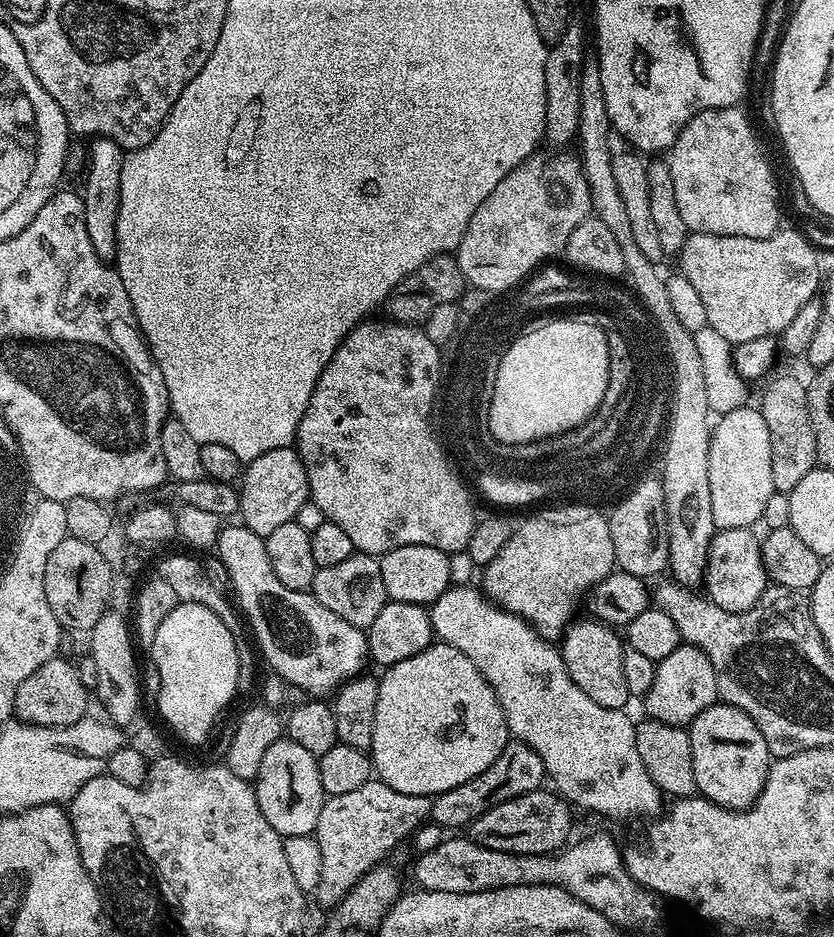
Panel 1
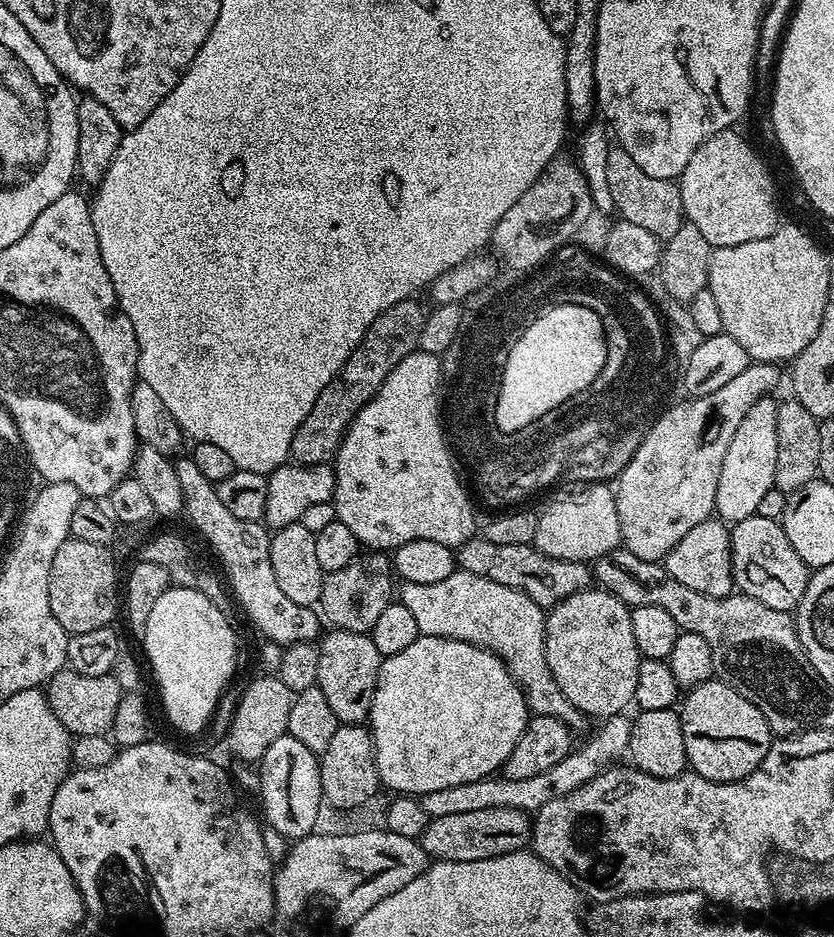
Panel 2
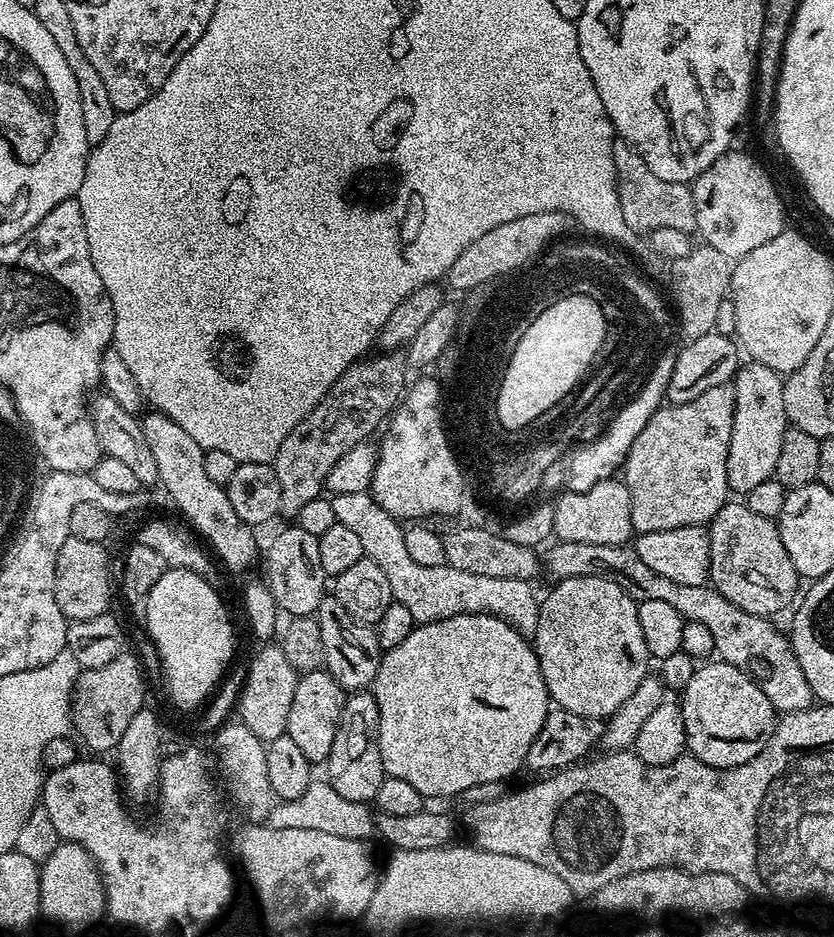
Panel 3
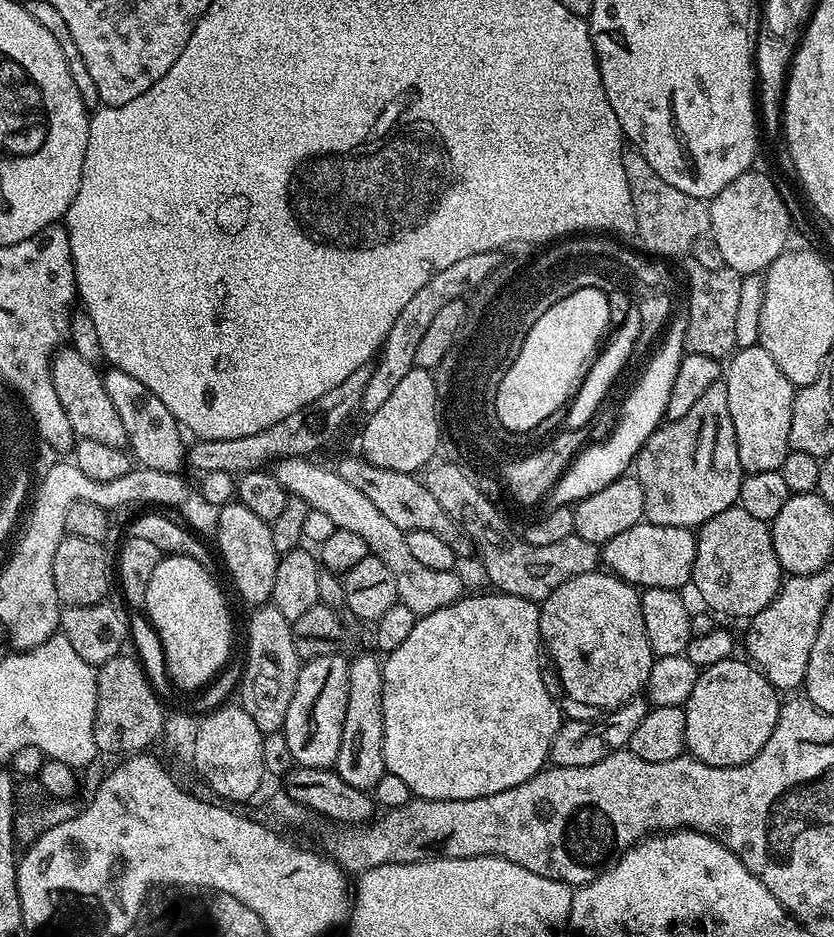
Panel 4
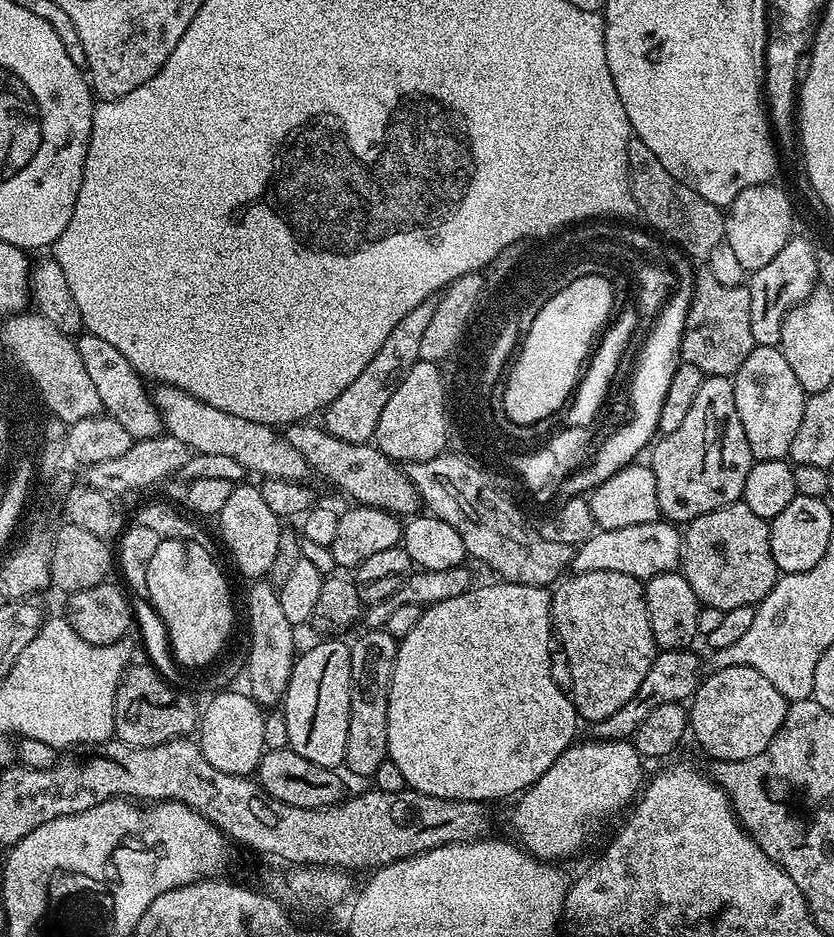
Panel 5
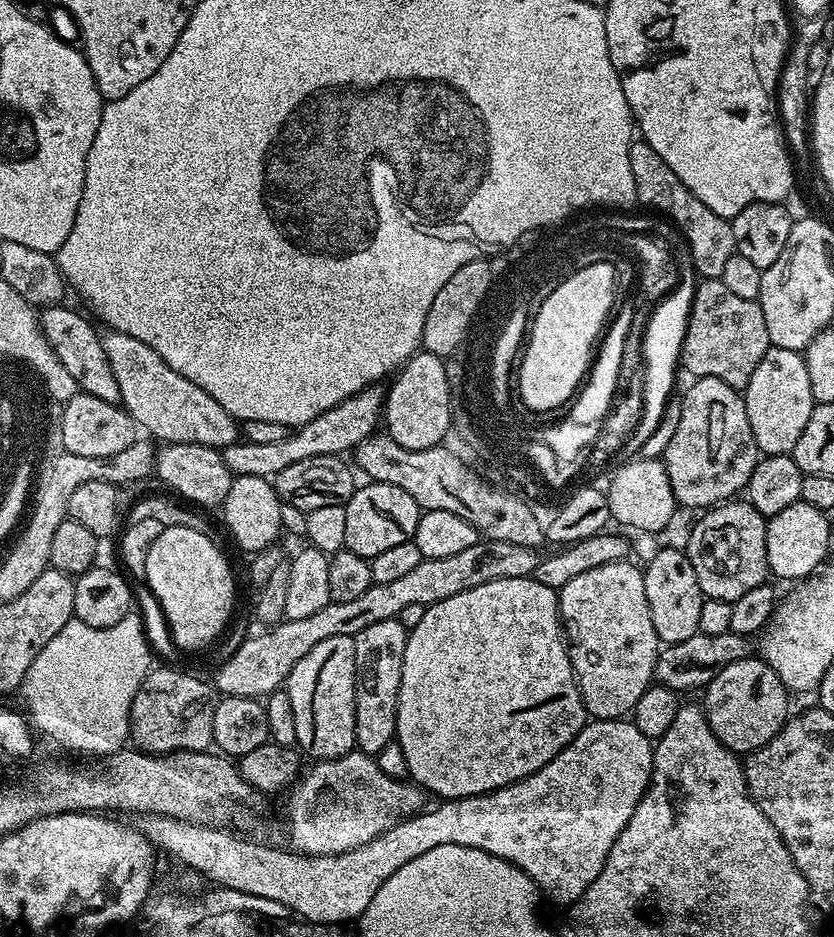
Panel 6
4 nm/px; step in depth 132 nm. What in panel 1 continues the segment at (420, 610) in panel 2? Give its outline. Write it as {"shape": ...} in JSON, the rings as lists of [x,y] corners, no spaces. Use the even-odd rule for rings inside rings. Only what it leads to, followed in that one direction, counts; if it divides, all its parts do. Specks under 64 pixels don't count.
{"shape":[[[449,586],[430,605],[435,639],[454,646],[454,650],[462,650],[462,654],[466,654],[466,658],[478,666],[482,678],[486,678],[502,706],[509,733],[515,739],[526,742],[526,746],[533,748],[538,758],[542,758],[547,779],[556,783],[555,791],[569,805],[580,803],[592,812],[601,812],[616,820],[628,820],[631,816],[655,817],[661,811],[662,794],[658,786],[654,786],[650,774],[646,774],[642,758],[638,758],[636,724],[627,716],[627,711],[598,706],[594,698],[582,694],[582,690],[574,686],[574,678],[570,678],[564,669],[559,647],[539,636],[527,620],[492,603],[479,587],[474,587]]]}

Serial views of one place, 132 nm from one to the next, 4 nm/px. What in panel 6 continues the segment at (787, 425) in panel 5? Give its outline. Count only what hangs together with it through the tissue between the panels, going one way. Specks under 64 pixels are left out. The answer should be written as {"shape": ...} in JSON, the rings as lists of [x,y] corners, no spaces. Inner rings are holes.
{"shape":[[[769,347],[762,362],[758,362],[754,374],[750,374],[748,384],[742,389],[742,395],[746,406],[746,418],[750,418],[750,430],[761,453],[764,456],[786,456],[792,453],[798,438],[802,438],[802,430],[806,430],[806,422],[810,422],[810,414],[814,407],[810,390],[810,374],[806,374],[803,355],[794,350]]]}

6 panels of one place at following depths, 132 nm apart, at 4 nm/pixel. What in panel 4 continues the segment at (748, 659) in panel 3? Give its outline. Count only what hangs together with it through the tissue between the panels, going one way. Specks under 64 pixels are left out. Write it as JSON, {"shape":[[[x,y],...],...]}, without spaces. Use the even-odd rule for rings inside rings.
{"shape":[[[459,463],[440,464],[426,478],[426,485],[449,518],[470,541],[471,547],[480,551],[484,572],[495,591],[505,596],[542,602],[554,590],[558,590],[562,582],[578,574],[595,572],[601,567],[601,545],[586,542],[575,534],[562,538],[562,542],[554,542],[551,546],[534,546],[523,538],[516,538],[508,544],[507,518],[495,508],[492,500],[487,501],[471,493],[465,494],[466,478],[465,469]]]}

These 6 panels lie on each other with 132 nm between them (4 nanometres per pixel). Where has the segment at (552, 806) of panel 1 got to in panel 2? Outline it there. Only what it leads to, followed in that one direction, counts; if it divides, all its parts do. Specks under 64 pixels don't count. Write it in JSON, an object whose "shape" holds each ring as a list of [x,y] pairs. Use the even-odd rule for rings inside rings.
{"shape":[[[494,806],[490,810],[431,817],[426,830],[418,839],[422,850],[433,861],[478,862],[527,849],[532,839],[533,823],[533,817],[527,812],[506,806]]]}

